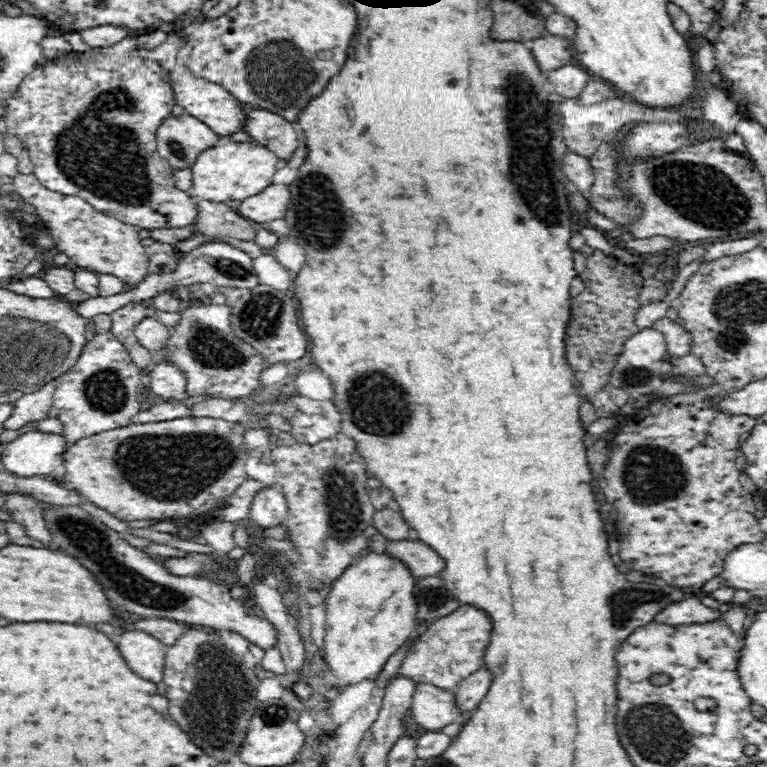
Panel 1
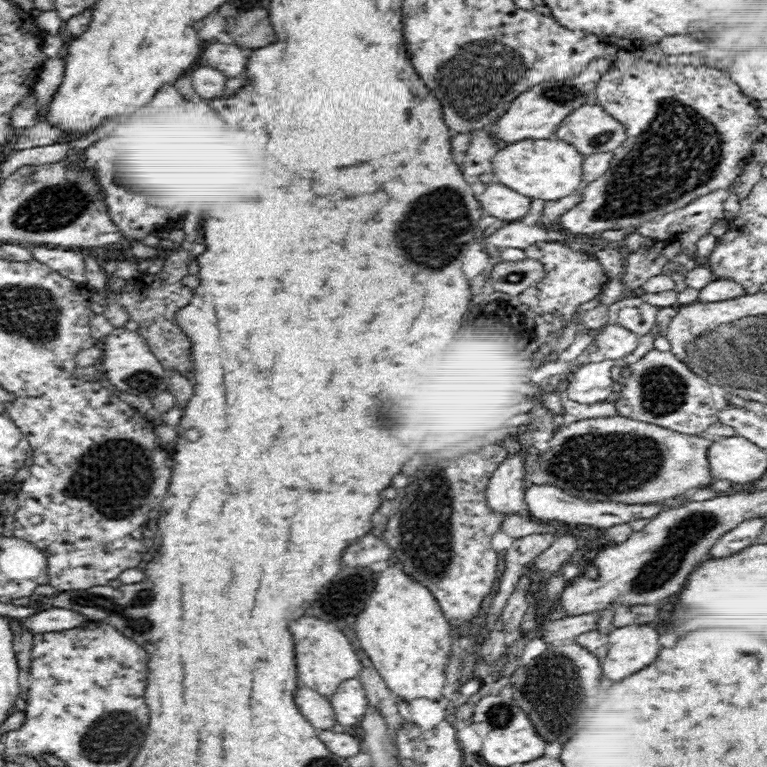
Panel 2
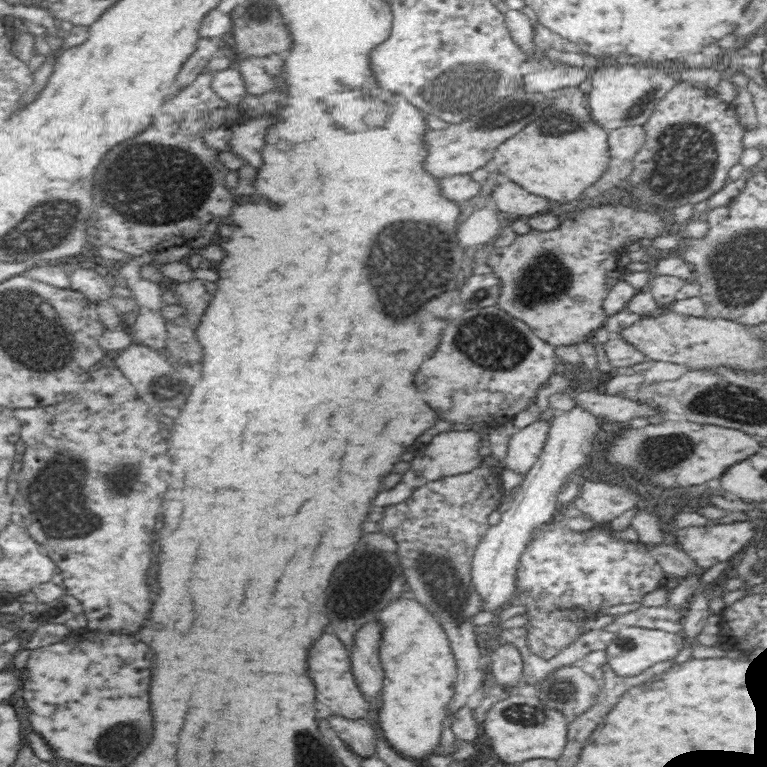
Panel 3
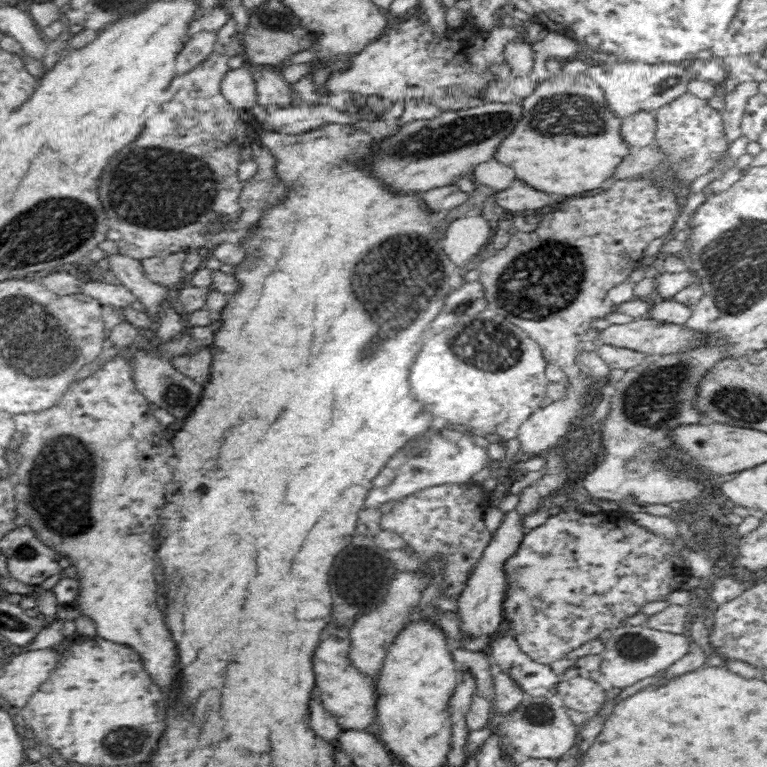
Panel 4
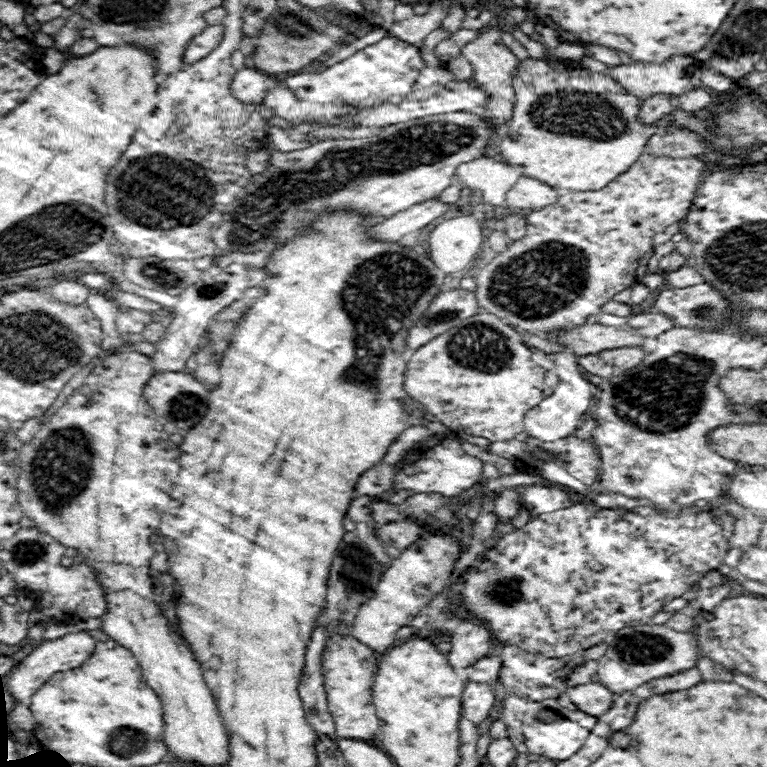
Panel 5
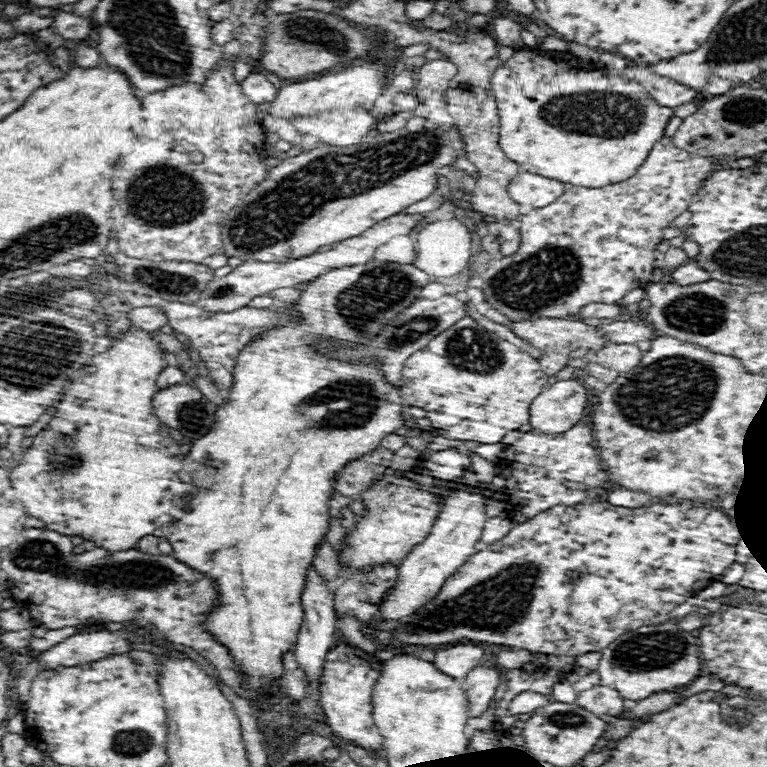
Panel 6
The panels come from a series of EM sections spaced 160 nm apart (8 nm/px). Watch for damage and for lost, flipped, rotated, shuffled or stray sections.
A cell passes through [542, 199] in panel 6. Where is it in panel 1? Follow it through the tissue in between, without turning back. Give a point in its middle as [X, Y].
[270, 205]

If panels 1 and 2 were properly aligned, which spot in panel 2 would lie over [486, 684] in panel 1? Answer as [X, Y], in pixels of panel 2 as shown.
[280, 684]

